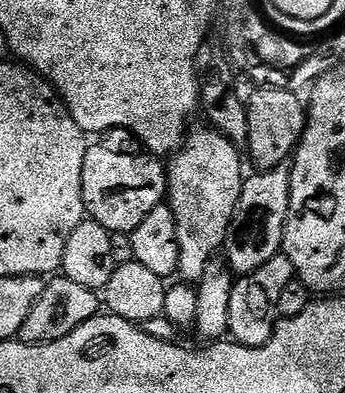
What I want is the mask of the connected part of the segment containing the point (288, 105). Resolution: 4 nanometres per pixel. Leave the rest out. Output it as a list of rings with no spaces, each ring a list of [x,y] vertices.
[[[288,87],[282,89],[255,88],[252,99],[246,102],[248,111],[248,143],[245,148],[254,160],[253,168],[274,169],[278,165],[285,165],[293,158],[294,150],[298,148],[298,141],[302,138],[302,131],[306,128],[307,106],[303,98],[292,92]]]

